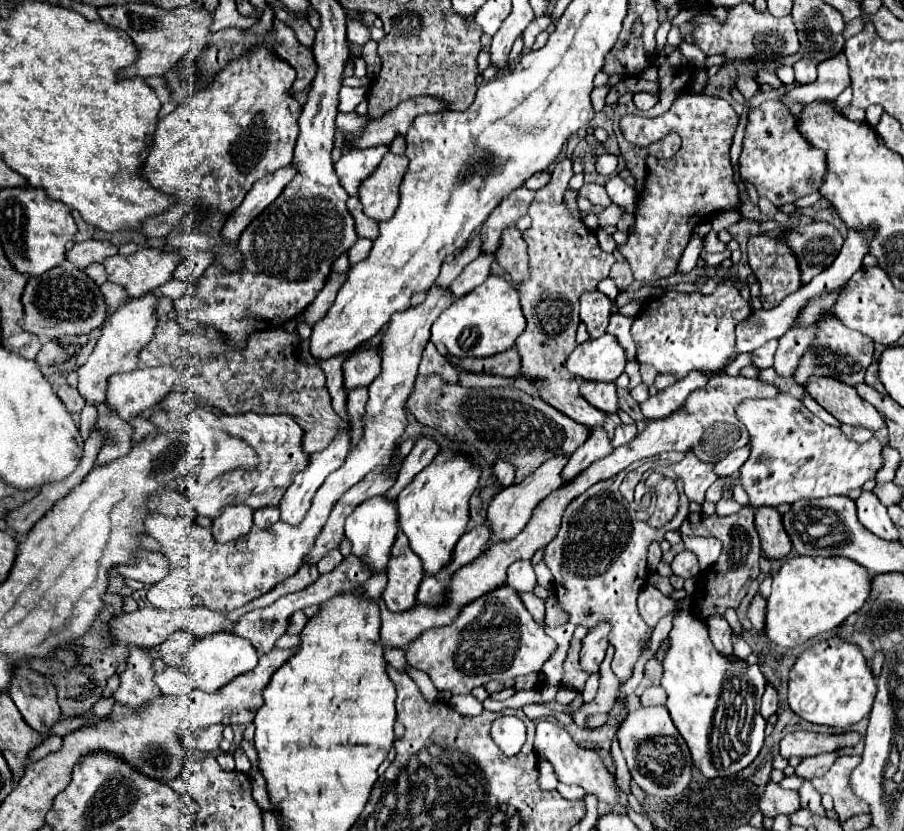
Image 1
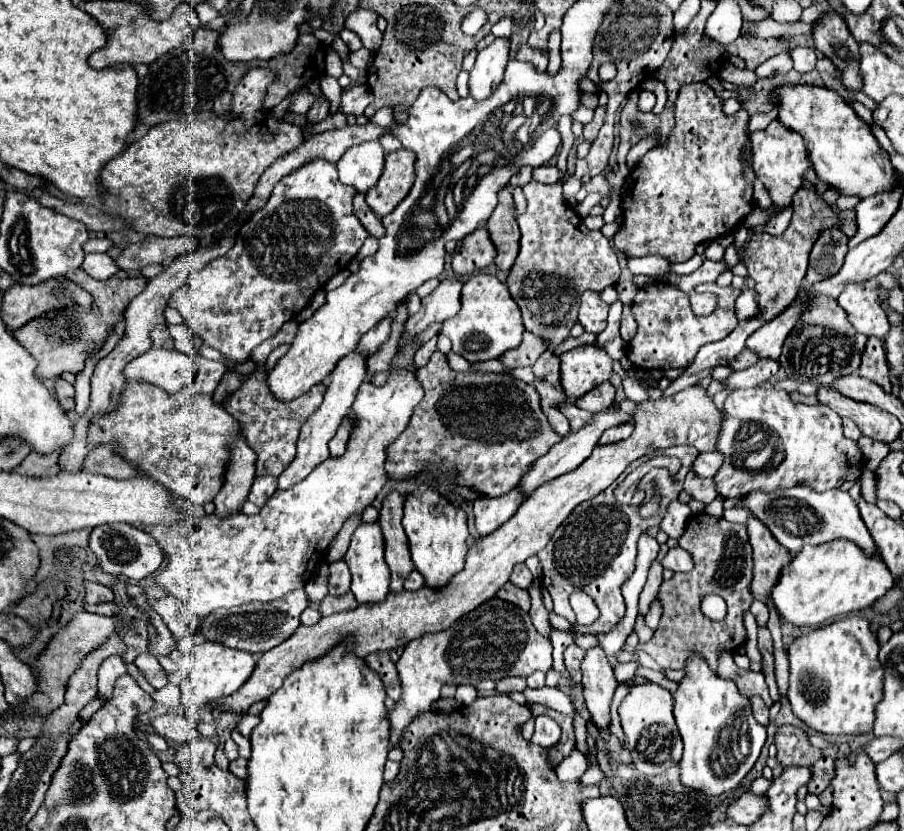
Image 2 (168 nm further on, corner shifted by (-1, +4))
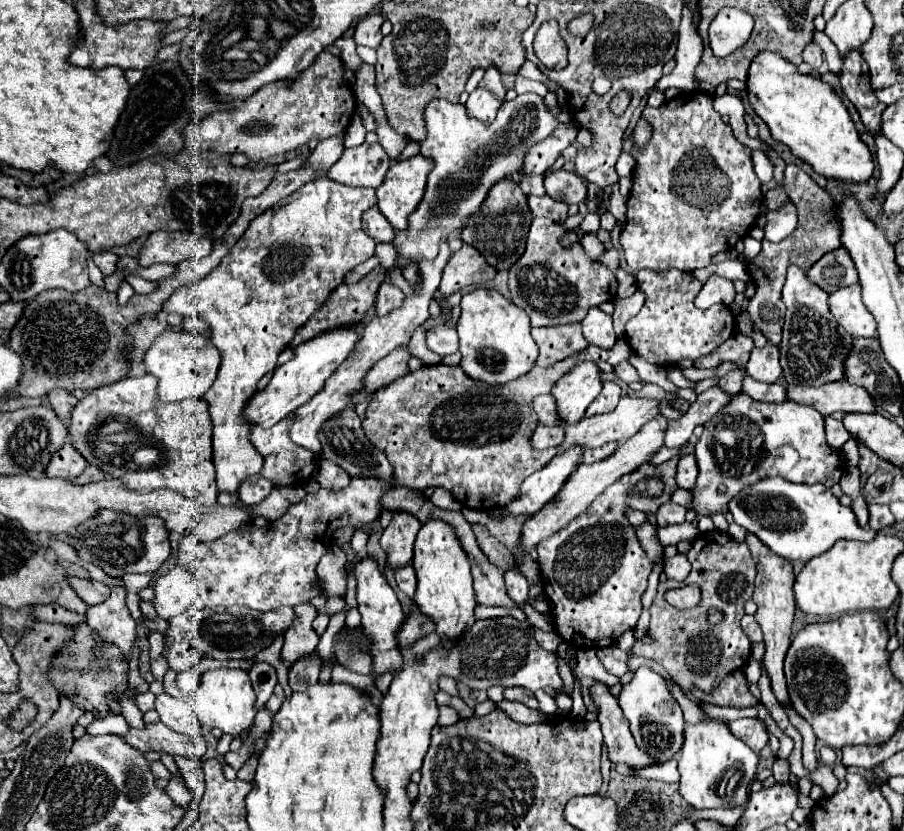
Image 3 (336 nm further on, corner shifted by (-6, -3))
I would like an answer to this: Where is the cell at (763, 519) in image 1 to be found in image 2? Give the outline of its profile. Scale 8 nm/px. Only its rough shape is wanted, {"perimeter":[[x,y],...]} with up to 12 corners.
{"perimeter":[[758,518],[746,528],[754,558],[750,592],[768,602],[778,574],[792,562]]}

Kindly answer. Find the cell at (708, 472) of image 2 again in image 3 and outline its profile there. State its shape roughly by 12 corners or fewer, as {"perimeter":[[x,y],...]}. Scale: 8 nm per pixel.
{"perimeter":[[693,453],[681,457],[677,485],[693,489],[699,475]]}

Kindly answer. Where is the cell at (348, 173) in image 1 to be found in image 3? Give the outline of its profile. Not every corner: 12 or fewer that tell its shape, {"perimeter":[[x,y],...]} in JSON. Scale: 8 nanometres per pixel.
{"perimeter":[[379,143],[345,149],[327,177],[377,189],[391,159]]}

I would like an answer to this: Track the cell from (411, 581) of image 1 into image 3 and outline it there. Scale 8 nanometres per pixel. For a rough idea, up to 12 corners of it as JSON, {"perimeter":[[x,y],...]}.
{"perimeter":[[407,511],[395,513],[381,535],[387,567],[411,563],[421,523]]}

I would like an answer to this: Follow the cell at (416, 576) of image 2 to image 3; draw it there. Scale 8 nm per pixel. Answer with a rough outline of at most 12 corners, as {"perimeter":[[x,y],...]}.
{"perimeter":[[411,565],[395,573],[399,589],[415,597],[417,575]]}

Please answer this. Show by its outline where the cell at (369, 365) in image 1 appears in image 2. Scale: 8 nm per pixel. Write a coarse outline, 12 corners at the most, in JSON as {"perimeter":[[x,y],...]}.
{"perimeter":[[392,314],[362,336],[358,348],[368,354],[388,338]]}

